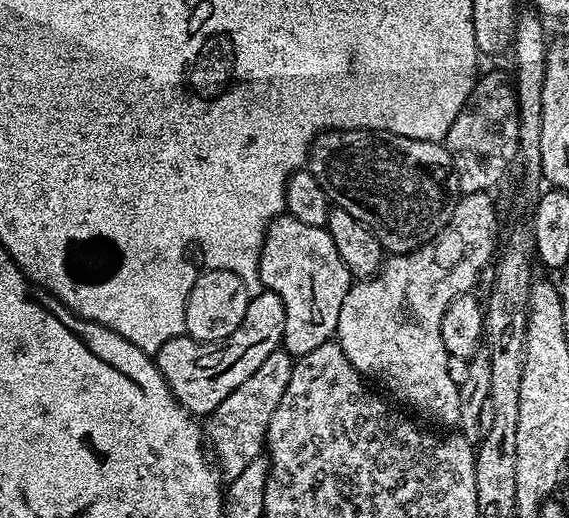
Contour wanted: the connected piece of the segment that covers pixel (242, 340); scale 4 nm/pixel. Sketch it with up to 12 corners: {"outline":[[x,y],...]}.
{"outline":[[253,294],[217,343],[187,334],[154,358],[174,397],[207,417],[284,342],[286,309]]}

